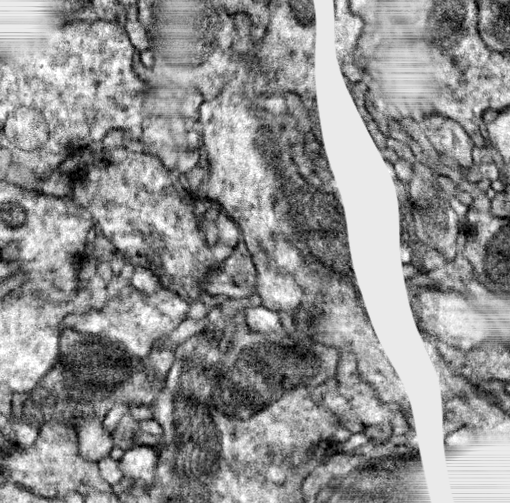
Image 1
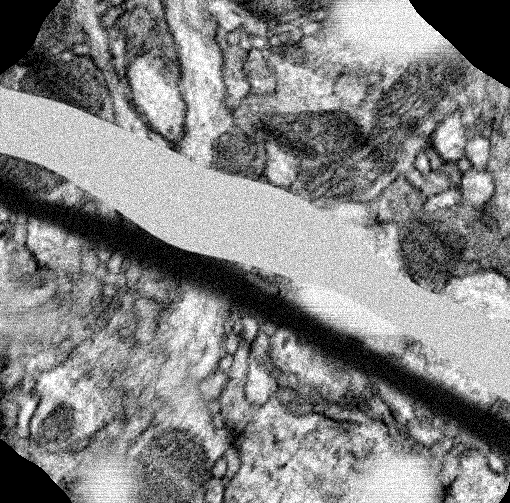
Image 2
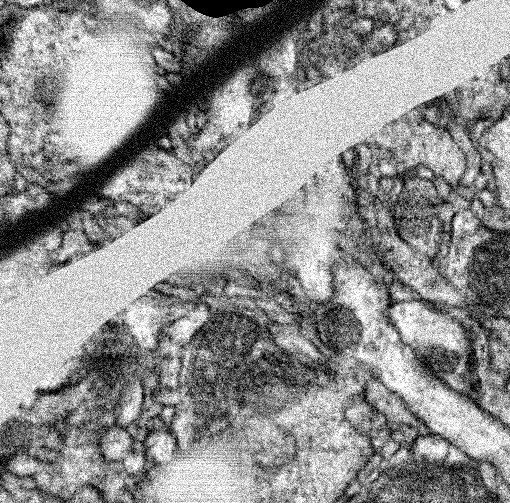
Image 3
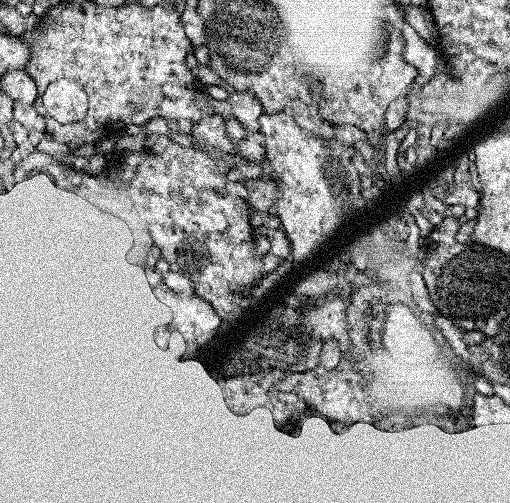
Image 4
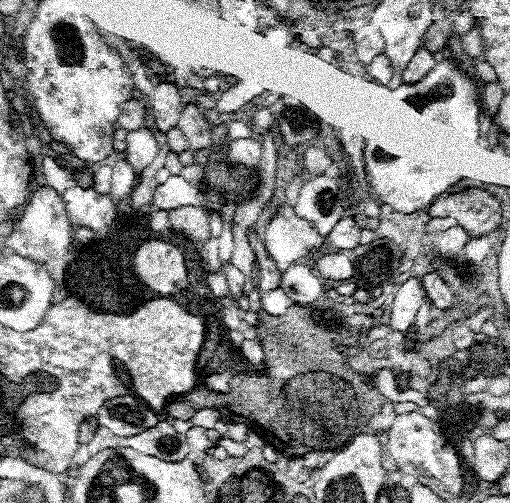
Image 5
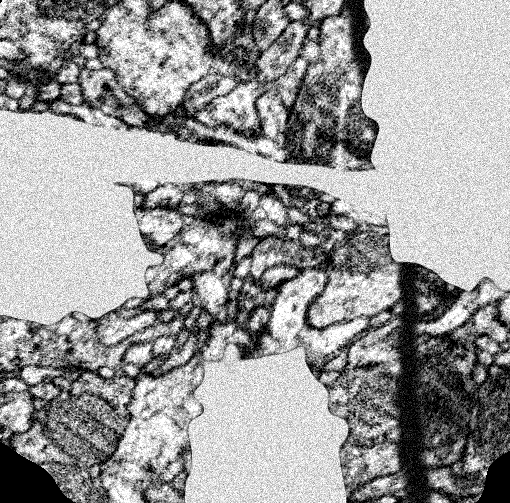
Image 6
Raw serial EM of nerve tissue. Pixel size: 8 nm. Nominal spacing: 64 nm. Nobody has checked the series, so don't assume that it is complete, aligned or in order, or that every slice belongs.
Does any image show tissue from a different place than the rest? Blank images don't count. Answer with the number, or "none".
5

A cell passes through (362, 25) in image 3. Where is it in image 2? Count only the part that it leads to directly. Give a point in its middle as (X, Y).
(47, 324)

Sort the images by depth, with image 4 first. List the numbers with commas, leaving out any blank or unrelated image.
4, 1, 2, 3, 6

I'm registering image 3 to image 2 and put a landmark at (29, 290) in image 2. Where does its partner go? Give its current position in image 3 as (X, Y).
(382, 45)

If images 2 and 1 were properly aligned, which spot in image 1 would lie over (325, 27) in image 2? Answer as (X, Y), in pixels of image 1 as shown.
(311, 488)

